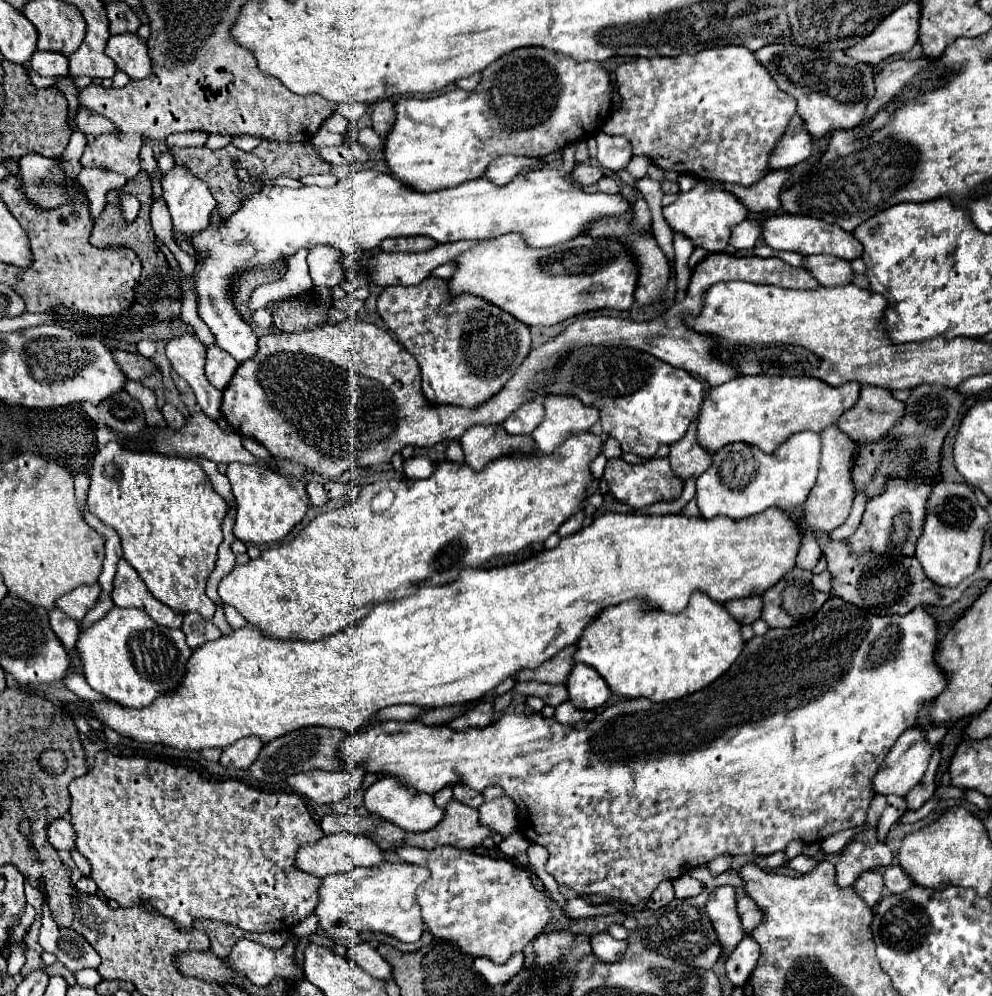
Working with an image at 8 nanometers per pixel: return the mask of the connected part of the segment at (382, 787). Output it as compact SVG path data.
M380 778L376 780L364 794L364 804L370 814L378 814L384 820L390 820L392 824L400 826L406 832L426 832L432 830L444 816L444 810L434 804L434 798L430 794L422 794L418 790L400 786L394 778Z

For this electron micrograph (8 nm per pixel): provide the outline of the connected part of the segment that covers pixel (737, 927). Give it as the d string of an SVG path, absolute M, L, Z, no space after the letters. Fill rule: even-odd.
M718 886L706 902L706 912L714 924L720 944L724 946L724 952L730 954L730 950L734 950L734 946L744 938L740 916L736 912L736 888Z

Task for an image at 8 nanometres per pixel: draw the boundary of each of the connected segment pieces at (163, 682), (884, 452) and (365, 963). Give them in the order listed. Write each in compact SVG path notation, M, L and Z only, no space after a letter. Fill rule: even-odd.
M114 606L112 610L106 612L104 618L88 626L78 634L76 642L76 654L80 656L80 664L84 670L86 682L106 698L128 706L128 708L144 708L150 706L156 698L158 692L168 692L174 690L180 684L180 678L184 676L186 662L192 654L188 644L184 642L184 632L182 630L170 630L164 626L158 626L148 618L142 610L138 608L118 608Z
M932 384L916 386L904 402L906 410L902 420L892 426L892 430L884 434L878 442L858 444L858 452L852 462L852 482L856 494L864 492L866 498L872 500L874 496L880 496L880 492L884 492L888 478L912 478L930 482L932 478L940 476L940 450L944 438L960 416L964 400L966 398L954 388Z
M360 942L360 944L352 945L347 948L346 957L354 960L362 970L366 970L368 974L372 974L374 978L384 978L388 980L392 976L392 968L390 964L378 954L378 950L374 950L370 944Z

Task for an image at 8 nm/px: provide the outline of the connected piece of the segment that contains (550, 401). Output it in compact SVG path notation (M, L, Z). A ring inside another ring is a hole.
M544 398L544 408L544 422L532 434L540 454L552 454L572 434L590 430L600 416L594 406L584 406L576 398Z

